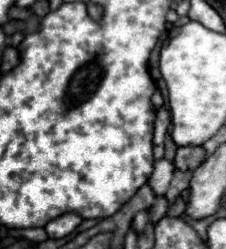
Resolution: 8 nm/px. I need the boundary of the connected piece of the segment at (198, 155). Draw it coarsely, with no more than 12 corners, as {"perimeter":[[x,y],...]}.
{"perimeter":[[180,146],[174,168],[196,170],[206,160],[204,146]]}

